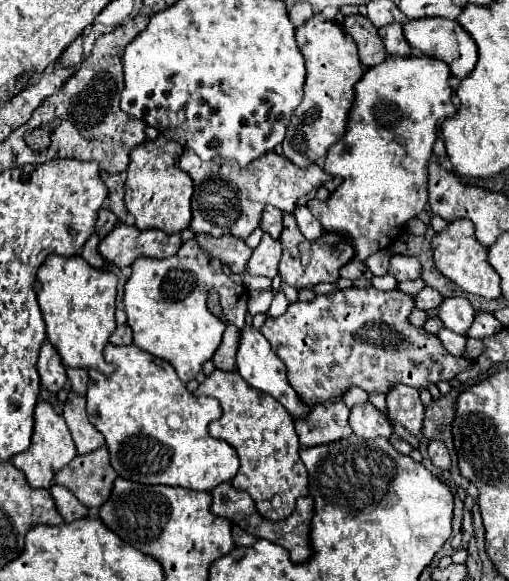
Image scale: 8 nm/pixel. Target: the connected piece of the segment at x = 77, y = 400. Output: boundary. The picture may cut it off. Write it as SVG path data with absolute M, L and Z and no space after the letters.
M74 392L68 394L68 402L64 406L64 420L72 432L72 440L76 444L78 454L88 454L104 446L104 436L94 430L86 414L86 400Z

